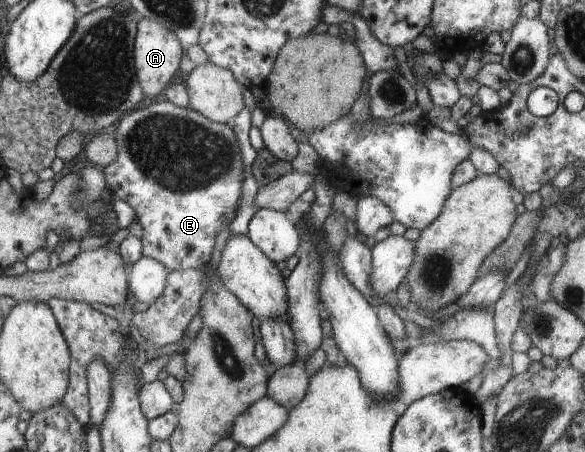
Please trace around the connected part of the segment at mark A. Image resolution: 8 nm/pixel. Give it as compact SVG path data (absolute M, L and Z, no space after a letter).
M139 17L136 37L133 41L133 63L142 95L151 100L160 99L161 91L167 83L174 80L174 73L178 70L178 63L182 57L182 46L176 35L162 25Z

